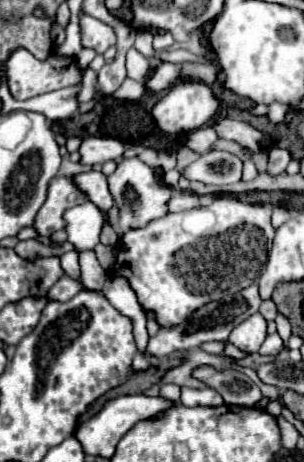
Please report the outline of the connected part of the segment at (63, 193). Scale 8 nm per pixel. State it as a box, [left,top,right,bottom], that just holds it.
[34,176,88,238]

